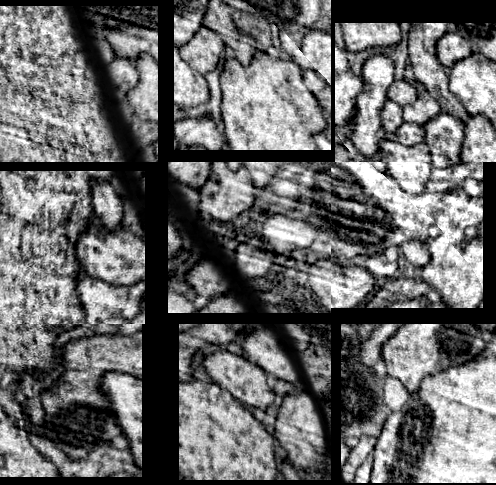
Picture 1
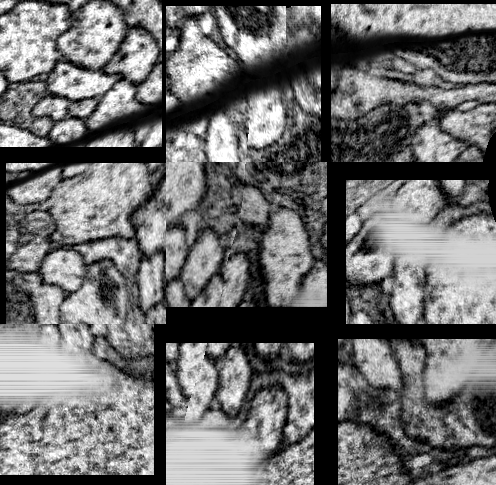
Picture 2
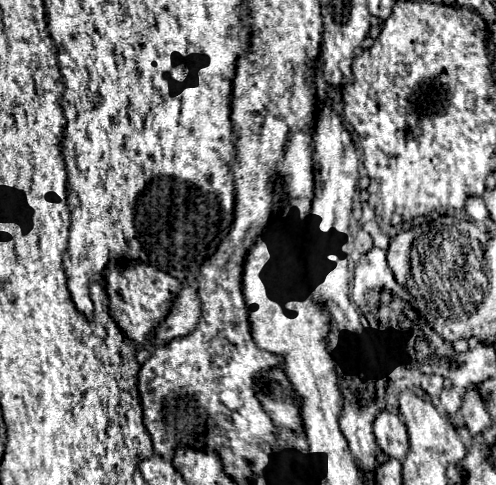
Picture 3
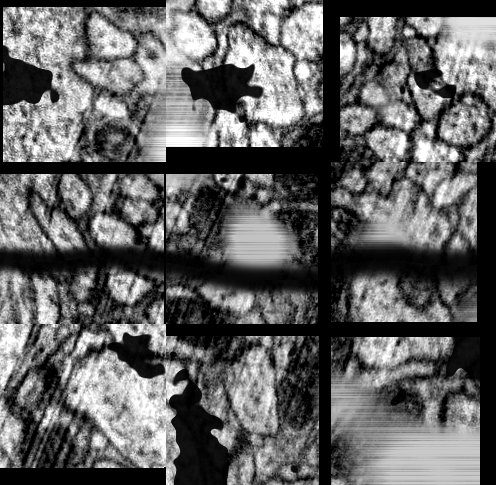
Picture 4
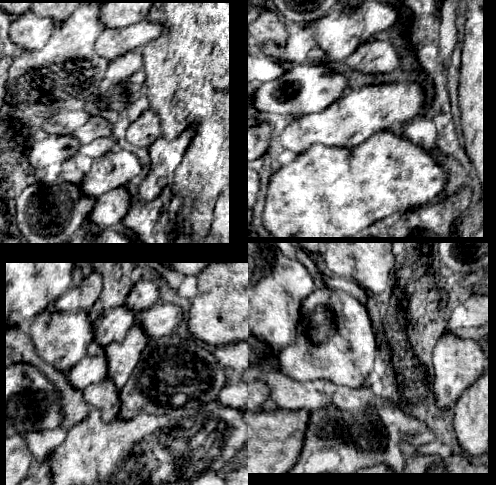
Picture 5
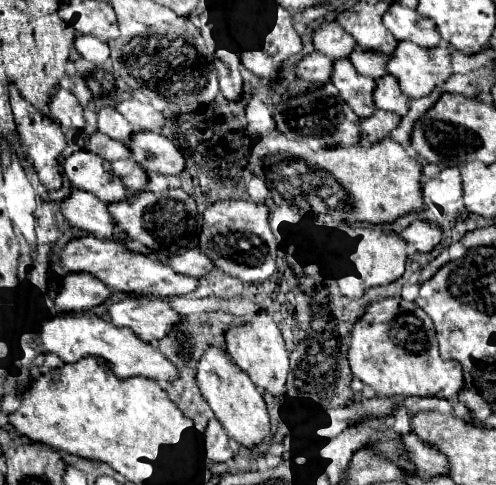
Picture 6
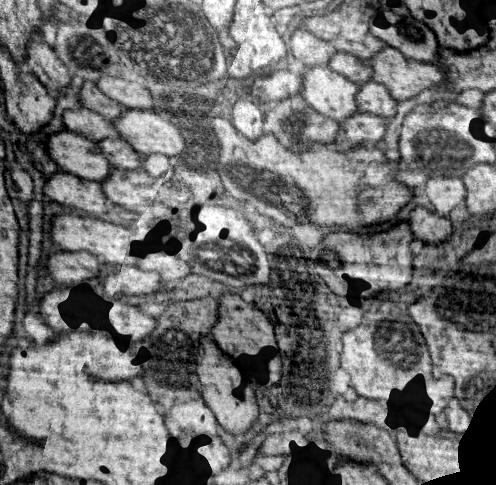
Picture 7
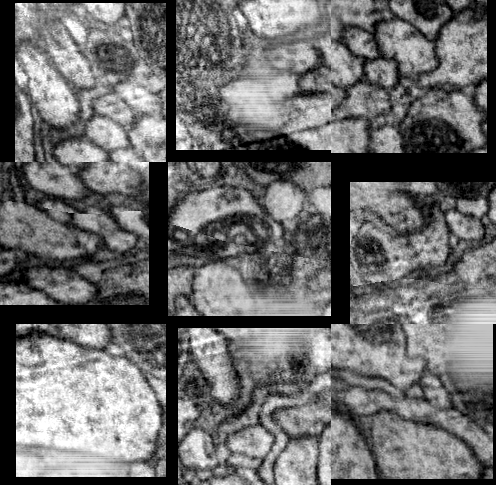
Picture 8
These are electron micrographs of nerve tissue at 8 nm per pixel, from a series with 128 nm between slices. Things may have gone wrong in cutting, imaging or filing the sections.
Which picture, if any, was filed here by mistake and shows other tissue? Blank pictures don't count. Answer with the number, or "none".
3

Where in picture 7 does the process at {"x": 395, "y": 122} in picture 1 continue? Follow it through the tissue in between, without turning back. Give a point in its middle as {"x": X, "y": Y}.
{"x": 277, "y": 87}

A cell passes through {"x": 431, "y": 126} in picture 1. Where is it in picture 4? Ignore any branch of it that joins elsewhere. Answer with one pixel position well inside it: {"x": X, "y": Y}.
{"x": 429, "y": 97}

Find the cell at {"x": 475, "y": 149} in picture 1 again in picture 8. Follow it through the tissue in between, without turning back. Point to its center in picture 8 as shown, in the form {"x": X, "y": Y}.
{"x": 414, "y": 56}

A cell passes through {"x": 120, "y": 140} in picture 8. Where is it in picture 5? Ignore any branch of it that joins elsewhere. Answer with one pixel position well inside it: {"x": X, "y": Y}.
{"x": 99, "y": 148}

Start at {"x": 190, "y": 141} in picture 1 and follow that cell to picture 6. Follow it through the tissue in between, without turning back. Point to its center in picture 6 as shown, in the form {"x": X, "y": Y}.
{"x": 141, "y": 116}

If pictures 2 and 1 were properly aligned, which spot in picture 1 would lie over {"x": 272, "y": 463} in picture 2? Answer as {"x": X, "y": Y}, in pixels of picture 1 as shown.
{"x": 61, "y": 248}

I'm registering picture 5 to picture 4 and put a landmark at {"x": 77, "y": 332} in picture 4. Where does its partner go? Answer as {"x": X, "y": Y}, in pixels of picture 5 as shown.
{"x": 407, "y": 133}

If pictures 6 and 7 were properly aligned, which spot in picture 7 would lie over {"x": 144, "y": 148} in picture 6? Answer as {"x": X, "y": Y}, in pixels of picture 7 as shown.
{"x": 153, "y": 134}

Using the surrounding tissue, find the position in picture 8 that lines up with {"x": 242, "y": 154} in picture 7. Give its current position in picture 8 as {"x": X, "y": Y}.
{"x": 277, "y": 127}

